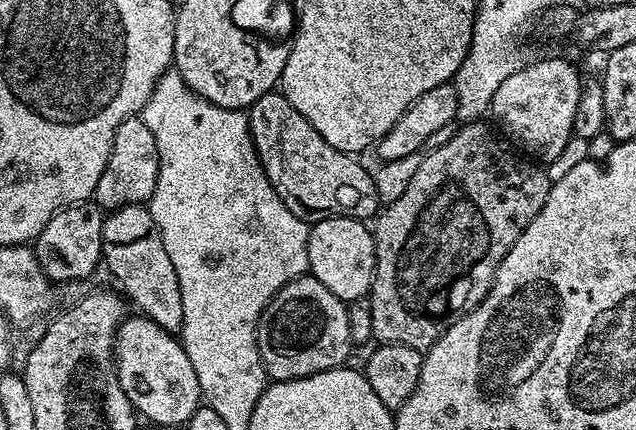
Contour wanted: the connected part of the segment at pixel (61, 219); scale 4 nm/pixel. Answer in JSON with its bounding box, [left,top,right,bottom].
[32,202,104,283]

